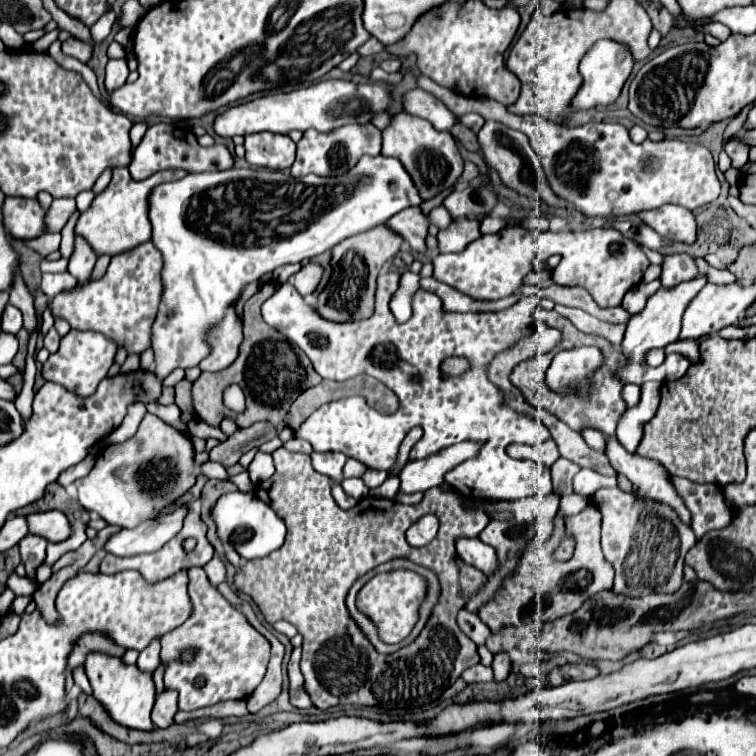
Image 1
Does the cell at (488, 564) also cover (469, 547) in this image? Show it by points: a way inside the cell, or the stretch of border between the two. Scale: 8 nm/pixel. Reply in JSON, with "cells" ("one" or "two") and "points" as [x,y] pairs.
{"cells":"one","points":[[479,556]]}

